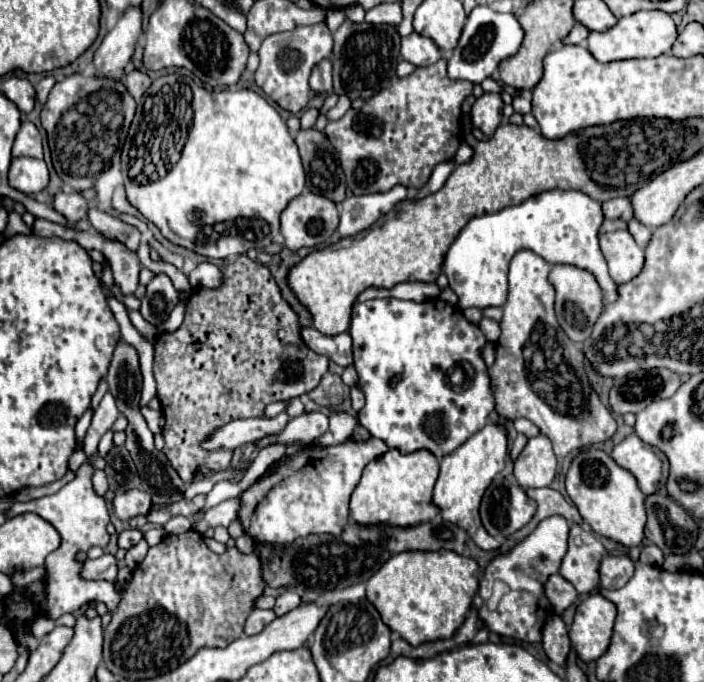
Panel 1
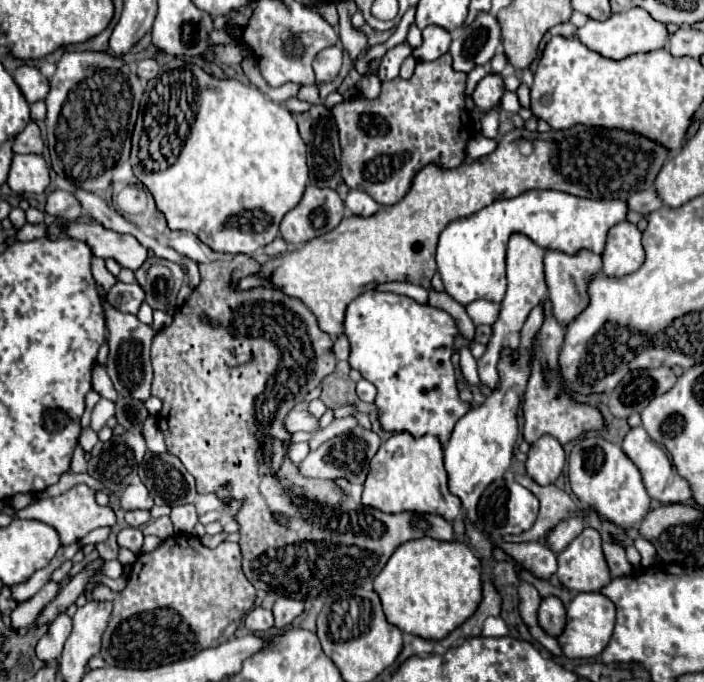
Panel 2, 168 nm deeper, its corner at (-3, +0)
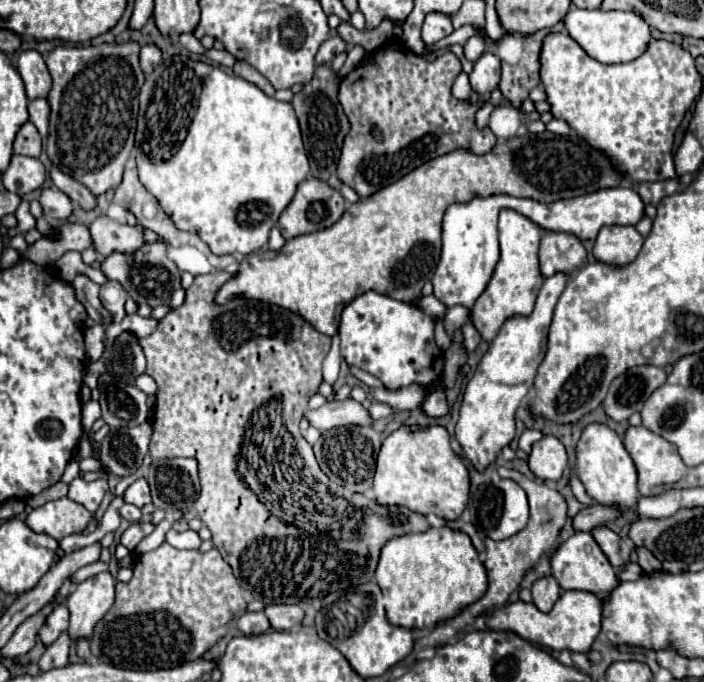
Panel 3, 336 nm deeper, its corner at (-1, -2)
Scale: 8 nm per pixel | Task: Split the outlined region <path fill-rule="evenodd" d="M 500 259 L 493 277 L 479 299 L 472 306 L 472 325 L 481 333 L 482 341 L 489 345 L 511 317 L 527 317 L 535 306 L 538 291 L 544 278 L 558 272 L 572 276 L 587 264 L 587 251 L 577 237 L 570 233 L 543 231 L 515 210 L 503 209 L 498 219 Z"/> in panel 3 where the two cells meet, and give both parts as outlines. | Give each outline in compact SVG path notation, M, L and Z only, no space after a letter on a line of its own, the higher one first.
M503 209L499 214L500 259L487 289L472 306L472 325L481 333L482 341L489 345L493 343L507 319L515 316L527 317L533 312L538 291L544 280L540 273L538 256L542 232L533 221L515 210Z
M543 231L538 256L541 276L546 278L558 272L572 276L586 266L588 254L574 235Z

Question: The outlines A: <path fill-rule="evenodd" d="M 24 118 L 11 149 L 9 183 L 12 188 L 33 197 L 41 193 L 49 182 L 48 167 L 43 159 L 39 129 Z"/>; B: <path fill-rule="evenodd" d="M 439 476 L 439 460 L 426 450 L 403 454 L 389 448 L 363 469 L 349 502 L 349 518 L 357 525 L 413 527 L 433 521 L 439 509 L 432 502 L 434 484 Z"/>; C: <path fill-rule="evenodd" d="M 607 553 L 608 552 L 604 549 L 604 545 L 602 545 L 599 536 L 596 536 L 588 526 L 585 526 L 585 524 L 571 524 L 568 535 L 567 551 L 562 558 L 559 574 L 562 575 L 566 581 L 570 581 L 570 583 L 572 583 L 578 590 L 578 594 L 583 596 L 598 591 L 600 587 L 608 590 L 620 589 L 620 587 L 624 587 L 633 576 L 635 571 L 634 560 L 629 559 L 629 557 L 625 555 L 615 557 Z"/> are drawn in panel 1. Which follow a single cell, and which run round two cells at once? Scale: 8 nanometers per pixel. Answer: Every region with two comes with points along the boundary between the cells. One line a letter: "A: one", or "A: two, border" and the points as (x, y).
A: two, border (11, 158), (25, 155), (42, 159)
B: one
C: two, border (606, 554), (602, 557), (598, 568), (600, 586)

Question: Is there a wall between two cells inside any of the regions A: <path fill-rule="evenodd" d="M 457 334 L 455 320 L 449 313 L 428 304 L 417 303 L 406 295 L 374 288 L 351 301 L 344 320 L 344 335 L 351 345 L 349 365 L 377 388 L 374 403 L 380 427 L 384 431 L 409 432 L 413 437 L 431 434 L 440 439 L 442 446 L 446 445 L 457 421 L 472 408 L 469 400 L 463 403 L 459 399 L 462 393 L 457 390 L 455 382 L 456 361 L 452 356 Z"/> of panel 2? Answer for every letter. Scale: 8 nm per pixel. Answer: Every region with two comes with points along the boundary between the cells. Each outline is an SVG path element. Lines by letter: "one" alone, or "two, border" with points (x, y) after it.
A: one

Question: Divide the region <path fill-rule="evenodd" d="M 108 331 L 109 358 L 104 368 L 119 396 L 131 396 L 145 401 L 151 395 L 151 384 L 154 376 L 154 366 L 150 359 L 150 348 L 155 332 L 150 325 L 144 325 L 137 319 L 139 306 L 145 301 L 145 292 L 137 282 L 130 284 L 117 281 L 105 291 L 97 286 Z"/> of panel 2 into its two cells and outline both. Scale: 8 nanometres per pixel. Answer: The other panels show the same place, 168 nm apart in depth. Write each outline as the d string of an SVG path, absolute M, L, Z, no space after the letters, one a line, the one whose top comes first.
M117 281L107 292L107 301L121 313L136 315L145 301L145 292L137 282L130 284Z
M97 286L108 331L109 358L104 368L119 396L131 396L145 401L151 395L151 384L154 376L154 366L150 359L150 348L155 332L150 325L144 325L136 315L121 313L107 301L107 292Z

